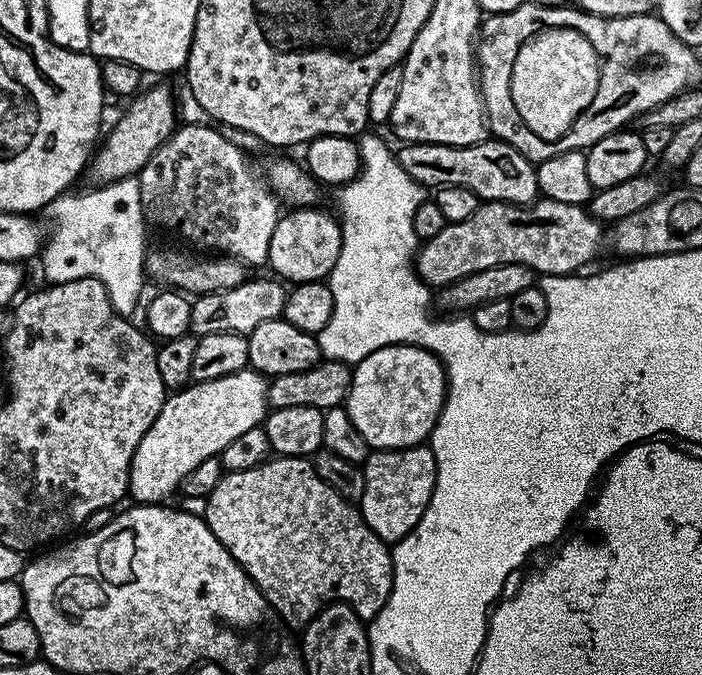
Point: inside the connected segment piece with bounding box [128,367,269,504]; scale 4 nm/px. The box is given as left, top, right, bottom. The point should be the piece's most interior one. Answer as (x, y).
(196, 422)

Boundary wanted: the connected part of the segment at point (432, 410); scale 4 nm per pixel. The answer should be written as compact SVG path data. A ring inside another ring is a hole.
M391 344L354 365L346 409L372 450L413 448L431 437L447 393L448 378L439 356L417 344Z

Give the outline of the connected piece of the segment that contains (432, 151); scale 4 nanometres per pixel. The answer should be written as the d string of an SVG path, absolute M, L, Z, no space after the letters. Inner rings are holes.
M485 138L470 146L442 146L441 144L401 143L396 161L425 189L446 186L469 188L481 201L497 200L508 204L531 204L537 199L540 187L536 177L536 164L524 157L504 140Z

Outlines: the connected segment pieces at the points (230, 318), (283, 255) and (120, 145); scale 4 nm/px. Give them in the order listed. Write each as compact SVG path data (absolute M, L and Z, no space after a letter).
M260 276L257 280L245 278L233 288L197 295L192 300L189 333L202 337L206 334L233 332L247 338L254 330L254 326L262 326L262 322L281 319L284 315L288 288L279 279L268 276Z
M309 206L285 211L274 226L274 234L270 234L267 267L273 268L271 271L281 281L305 284L311 280L324 280L334 270L334 262L338 262L340 253L342 228L335 215L327 216L318 209Z
M156 84L153 88L145 87L139 94L131 97L128 109L120 116L120 121L103 137L102 143L95 149L90 160L93 181L101 185L113 184L127 176L136 176L146 162L166 142L178 127L178 100L168 88Z

